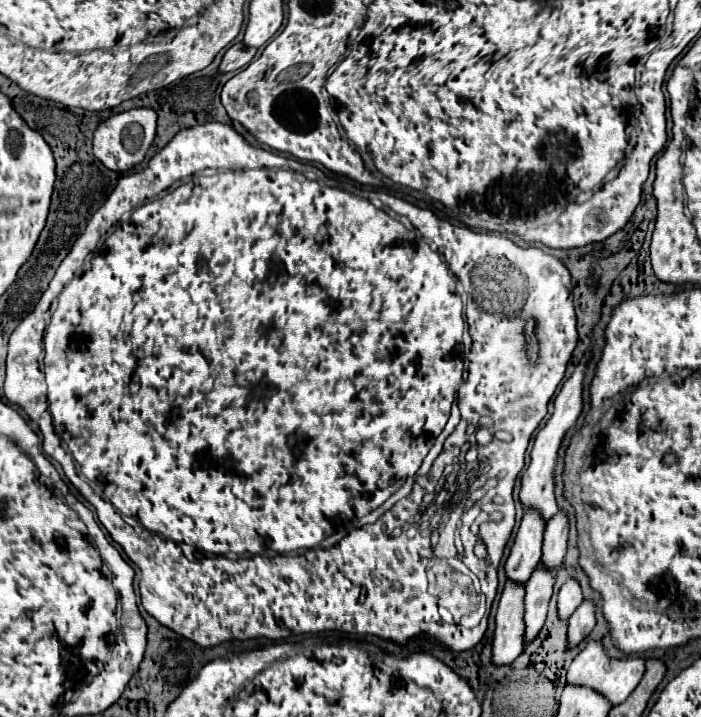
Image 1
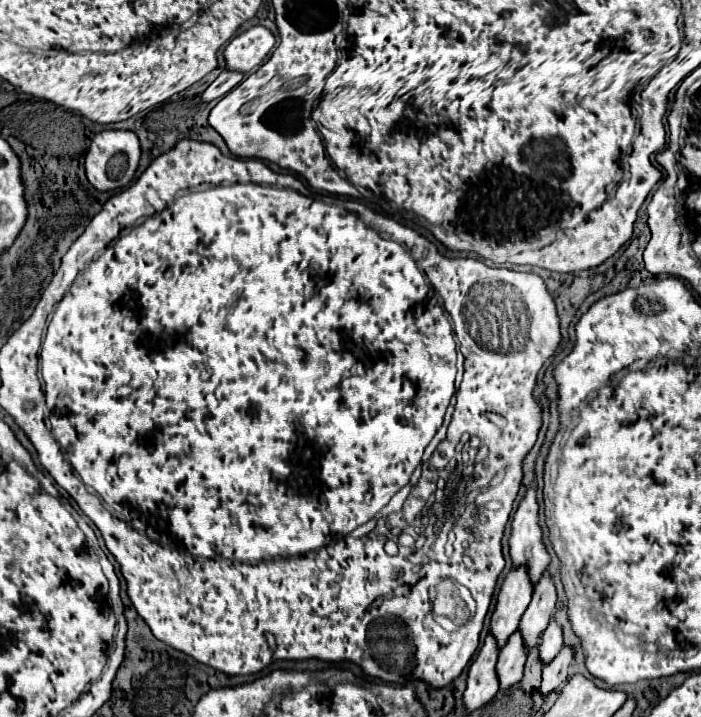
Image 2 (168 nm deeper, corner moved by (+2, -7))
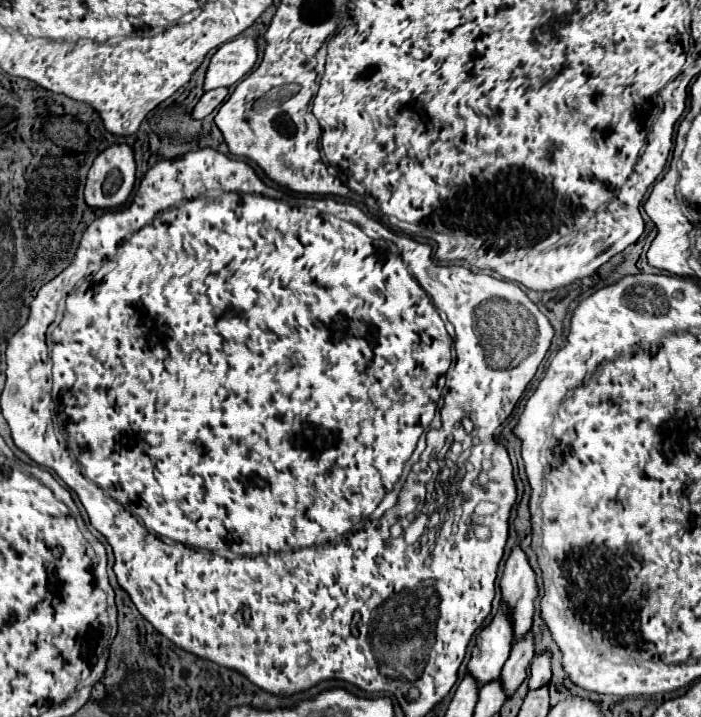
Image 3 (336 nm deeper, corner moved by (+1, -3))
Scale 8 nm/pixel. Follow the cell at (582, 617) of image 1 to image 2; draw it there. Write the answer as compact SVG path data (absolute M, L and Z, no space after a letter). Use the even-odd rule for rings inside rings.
M564 646L560 650L560 654L552 662L548 662L544 666L542 686L540 686L542 694L550 694L552 690L556 690L568 678L566 670L568 670L568 666L570 666L572 660L574 660L574 646Z

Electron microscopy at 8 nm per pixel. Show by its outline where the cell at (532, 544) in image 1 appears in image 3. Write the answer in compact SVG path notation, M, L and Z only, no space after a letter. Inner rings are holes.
M497 614L493 622L477 636L471 660L467 664L467 674L475 678L479 688L497 680L509 652L509 622Z

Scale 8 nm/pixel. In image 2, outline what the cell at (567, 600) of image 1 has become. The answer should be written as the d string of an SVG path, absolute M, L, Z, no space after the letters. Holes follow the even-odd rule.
M552 618L548 628L542 634L542 644L540 644L540 660L546 664L550 662L562 648L564 638L562 638L562 626L556 624L556 620Z

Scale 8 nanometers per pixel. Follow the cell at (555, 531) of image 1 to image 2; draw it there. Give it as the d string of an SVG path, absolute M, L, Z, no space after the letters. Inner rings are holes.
M546 568L542 578L534 586L532 602L526 608L520 622L520 630L530 648L540 642L540 634L546 630L554 608L556 608L556 586L554 586L550 570Z

